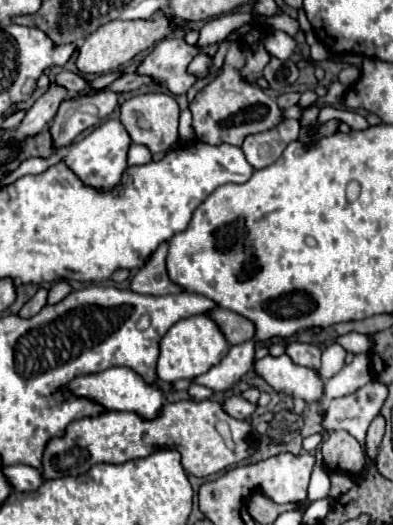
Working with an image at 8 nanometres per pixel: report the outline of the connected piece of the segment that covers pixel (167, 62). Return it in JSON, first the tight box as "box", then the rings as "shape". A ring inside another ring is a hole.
{"box":[137,37,217,95],"shape":[[[165,37],[141,61],[141,65],[137,67],[137,75],[147,75],[155,85],[163,85],[165,89],[169,89],[169,93],[183,95],[197,81],[197,77],[187,71],[189,63],[201,53],[215,57],[217,49],[217,43],[199,47],[187,45],[183,37]]]}

